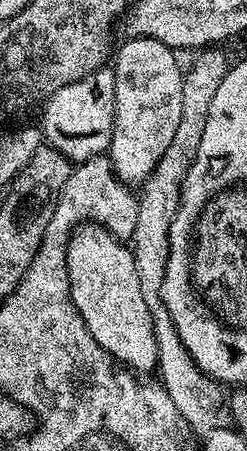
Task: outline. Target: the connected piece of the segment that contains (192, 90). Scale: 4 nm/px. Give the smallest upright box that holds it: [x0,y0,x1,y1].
[130,49,230,432]

